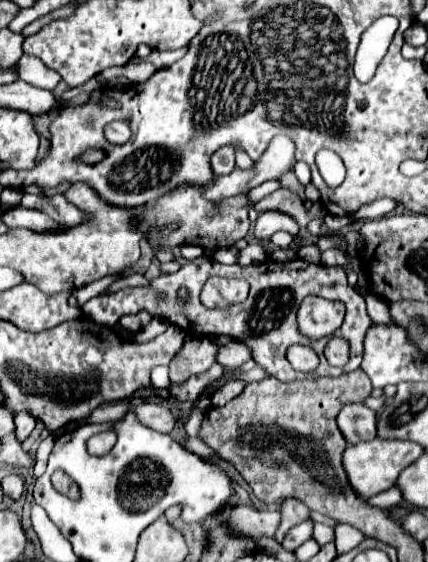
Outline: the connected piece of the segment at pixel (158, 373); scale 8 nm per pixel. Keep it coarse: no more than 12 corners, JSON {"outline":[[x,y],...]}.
{"outline":[[155,366],[151,384],[155,388],[169,386],[169,368]]}

